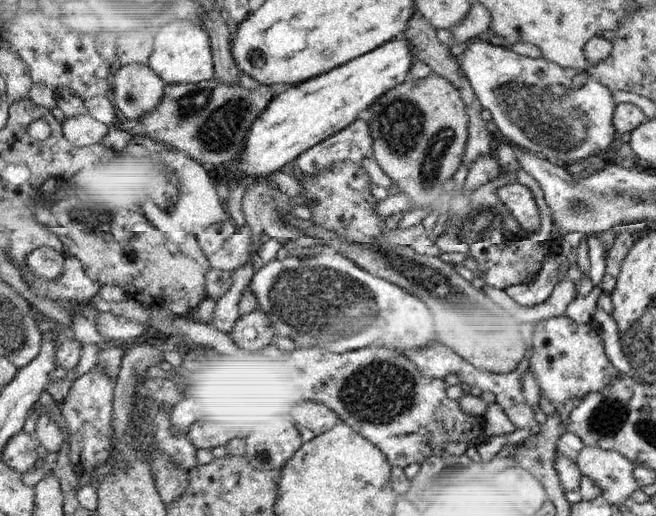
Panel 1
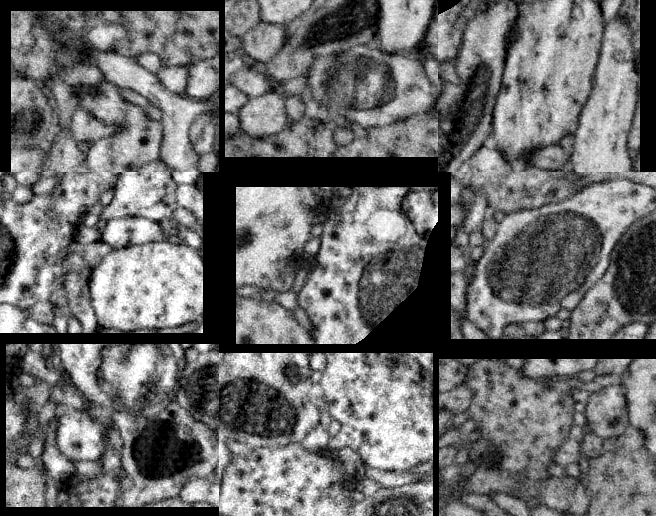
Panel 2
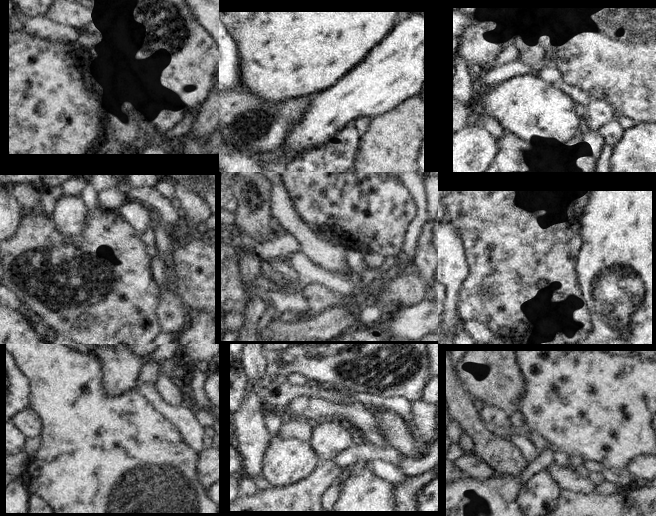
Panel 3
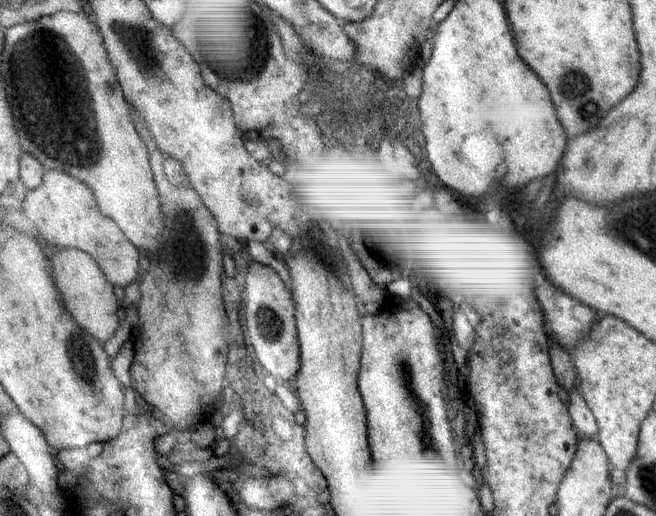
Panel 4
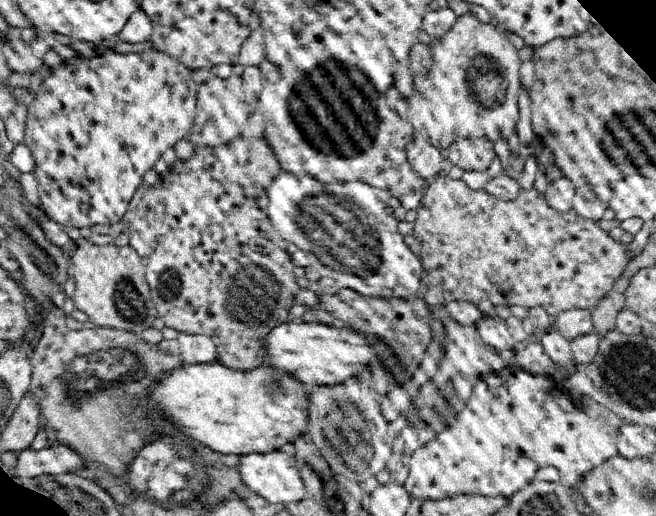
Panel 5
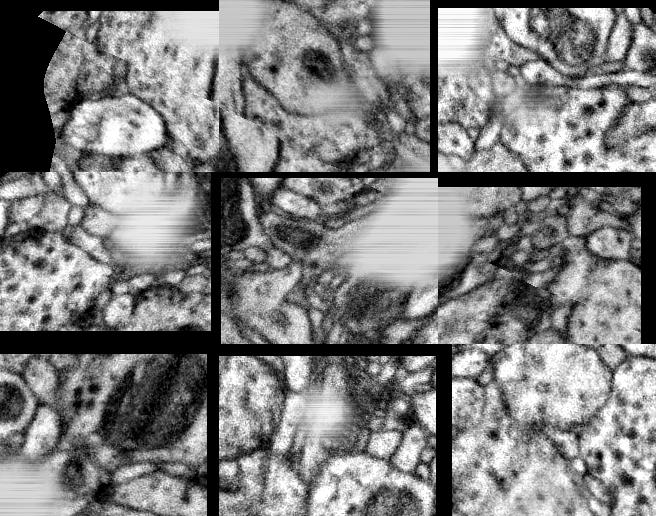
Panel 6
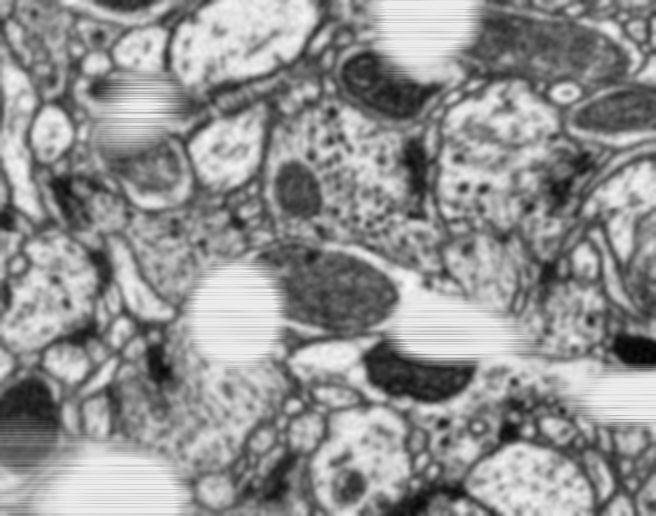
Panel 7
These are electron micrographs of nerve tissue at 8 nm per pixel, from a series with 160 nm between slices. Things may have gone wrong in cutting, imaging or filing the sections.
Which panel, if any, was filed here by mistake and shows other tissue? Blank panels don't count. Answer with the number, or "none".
4

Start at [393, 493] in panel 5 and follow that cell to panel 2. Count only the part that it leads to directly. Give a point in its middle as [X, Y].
[264, 115]

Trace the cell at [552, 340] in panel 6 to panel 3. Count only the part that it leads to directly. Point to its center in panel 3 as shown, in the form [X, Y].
[406, 493]

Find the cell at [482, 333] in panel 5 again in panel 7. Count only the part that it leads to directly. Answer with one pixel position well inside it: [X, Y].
[122, 329]

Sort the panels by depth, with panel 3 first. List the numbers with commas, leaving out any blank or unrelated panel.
3, 6, 1, 2, 7, 5

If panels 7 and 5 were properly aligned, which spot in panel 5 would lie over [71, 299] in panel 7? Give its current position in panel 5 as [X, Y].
[532, 409]

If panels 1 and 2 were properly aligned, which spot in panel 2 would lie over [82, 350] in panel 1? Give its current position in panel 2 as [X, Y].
[204, 136]

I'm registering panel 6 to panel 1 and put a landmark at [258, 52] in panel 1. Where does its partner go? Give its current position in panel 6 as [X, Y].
[196, 159]

